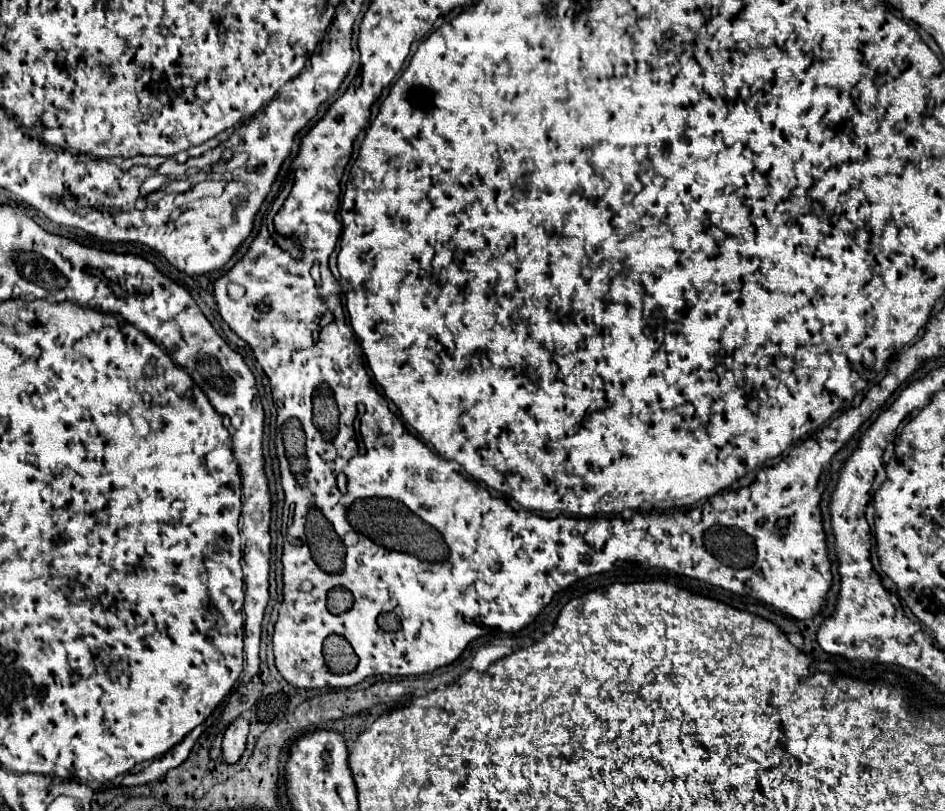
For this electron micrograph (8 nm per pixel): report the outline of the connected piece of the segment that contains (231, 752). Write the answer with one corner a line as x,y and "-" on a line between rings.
242,715
236,717
226,733
224,733
224,741
222,741
222,757
228,763
236,763
240,759
240,755
244,753
244,745
246,745
246,735
248,735
248,719
244,719

